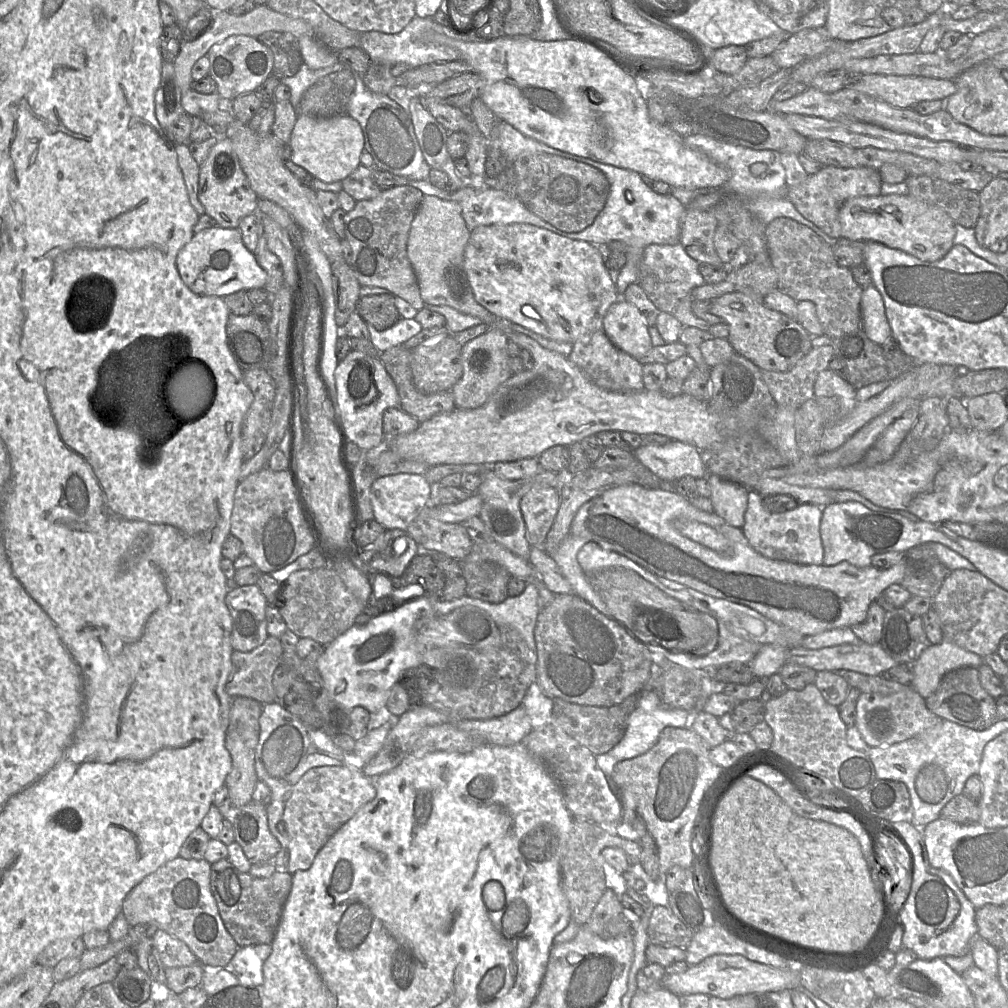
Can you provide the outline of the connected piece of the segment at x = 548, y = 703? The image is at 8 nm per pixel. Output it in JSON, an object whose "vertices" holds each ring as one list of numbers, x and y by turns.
{"vertices":[[525,665,522,681,529,685,529,688,519,706,522,706,530,717,532,731,542,729,552,723,554,700,545,695,537,684,535,665]]}

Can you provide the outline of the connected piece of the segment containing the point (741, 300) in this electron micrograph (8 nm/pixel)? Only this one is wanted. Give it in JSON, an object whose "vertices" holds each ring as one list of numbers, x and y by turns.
{"vertices":[[731,292,711,300,711,312,729,326,728,340,736,353,752,361,761,370,786,372,801,360,812,348,811,335,796,320,766,307,762,299,744,292]]}

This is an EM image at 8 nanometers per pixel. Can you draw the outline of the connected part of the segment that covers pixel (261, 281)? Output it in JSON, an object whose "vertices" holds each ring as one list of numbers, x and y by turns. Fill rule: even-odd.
{"vertices":[[215,226,195,233,179,251,176,266,184,284,199,295,225,297,241,290,264,288,267,282,265,270,245,247,238,228]]}

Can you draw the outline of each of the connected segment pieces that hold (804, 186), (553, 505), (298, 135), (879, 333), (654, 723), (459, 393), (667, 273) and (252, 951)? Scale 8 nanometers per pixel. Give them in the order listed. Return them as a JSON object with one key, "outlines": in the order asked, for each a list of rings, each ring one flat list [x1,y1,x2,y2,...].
{"outlines":[[[823,166,817,173,808,175,802,183,788,187,787,197,806,219,829,236,839,239,842,237,841,224,838,217,841,206,851,198,881,195,882,183,879,169,874,167,841,168]],[[535,485,522,497,520,509,531,547,543,548,559,509,559,492,549,485]],[[299,114,289,140,292,160,306,169,314,178,331,183,342,181,360,163,364,149,364,136,357,120,347,114,318,118]],[[873,284,863,289,861,328,871,341,879,345,883,345,892,337,892,329,886,315,883,297]],[[641,691,637,707,633,711,627,730,622,740,609,752,596,755,596,761,604,774,611,778,615,765,625,759,631,759,647,752,657,742,665,727,683,728,689,725,689,712,680,708,670,708,663,705,656,691]],[[491,327,462,346,463,374,451,389,456,409,475,409,486,403,491,394,512,374,508,366,507,335]],[[680,242,673,245,654,243,647,246,643,251,642,264,649,267,663,282,680,282,687,285,690,289,706,283,699,272,699,263,686,253]],[[271,944,238,947,230,962,224,967,238,978,245,987,261,987,263,963,272,952]]]}

